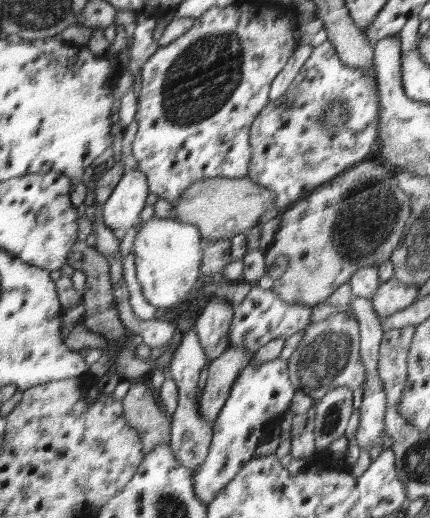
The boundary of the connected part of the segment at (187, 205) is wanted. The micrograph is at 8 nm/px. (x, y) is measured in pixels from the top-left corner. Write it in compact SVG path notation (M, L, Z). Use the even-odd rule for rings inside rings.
M205 178L192 184L173 204L170 215L182 223L196 224L204 239L232 239L249 231L275 204L272 190L256 184L249 178Z

